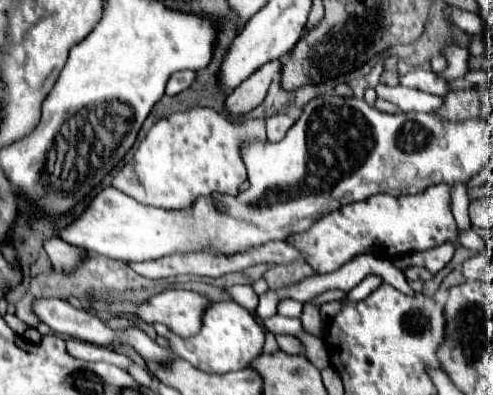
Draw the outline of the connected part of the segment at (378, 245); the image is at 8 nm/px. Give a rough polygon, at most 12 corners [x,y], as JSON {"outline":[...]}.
{"outline":[[450,185],[372,195],[292,239],[316,273],[456,239]]}

